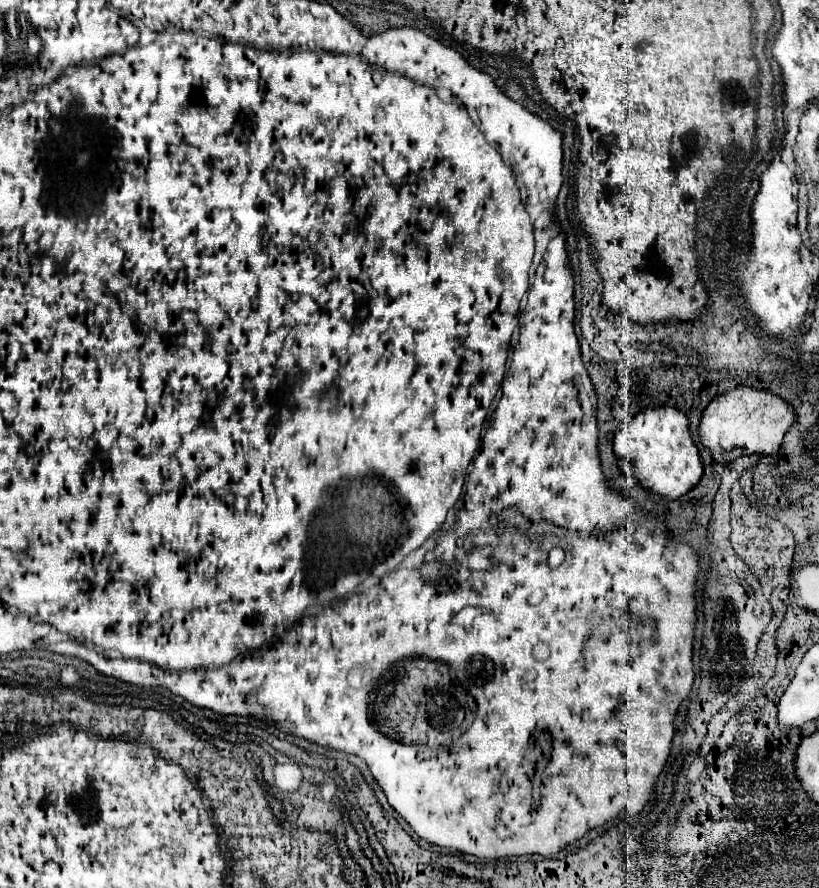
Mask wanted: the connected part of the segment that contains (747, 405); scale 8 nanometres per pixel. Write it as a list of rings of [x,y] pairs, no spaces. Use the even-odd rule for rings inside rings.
[[[736,388],[722,396],[716,396],[700,420],[700,440],[710,450],[714,462],[728,464],[734,458],[746,454],[774,454],[778,452],[782,438],[794,422],[794,410],[782,398],[770,392]]]

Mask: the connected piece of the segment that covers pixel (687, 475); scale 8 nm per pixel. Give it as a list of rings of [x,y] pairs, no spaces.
[[[670,406],[644,410],[632,420],[618,426],[614,434],[614,454],[626,476],[638,480],[648,492],[660,494],[662,498],[676,500],[692,490],[702,478],[702,460],[694,446],[688,430],[688,418]]]

